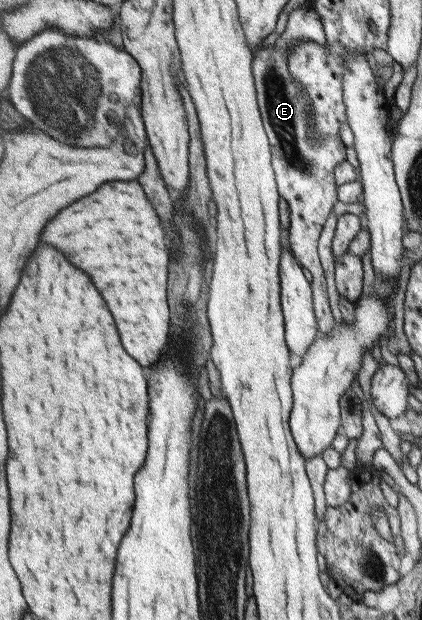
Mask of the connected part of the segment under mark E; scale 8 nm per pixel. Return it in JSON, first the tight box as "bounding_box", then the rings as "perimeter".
{"bounding_box":[251,45,346,333],"perimeter":[[[274,45],[271,46],[267,46],[267,48],[262,48],[262,50],[258,50],[257,54],[253,54],[253,60],[251,60],[251,74],[253,76],[253,85],[254,85],[254,90],[255,90],[255,96],[257,96],[257,106],[259,106],[259,114],[261,114],[261,122],[263,124],[263,128],[265,130],[265,134],[267,136],[267,140],[269,140],[269,153],[270,153],[270,165],[271,168],[273,168],[273,174],[274,174],[274,178],[275,178],[275,184],[277,186],[277,192],[279,192],[279,196],[284,197],[285,202],[288,206],[288,210],[289,210],[289,228],[288,228],[288,239],[289,239],[289,248],[291,248],[291,252],[293,253],[293,256],[296,257],[296,259],[298,261],[300,261],[301,265],[303,265],[303,267],[305,267],[306,269],[309,269],[310,275],[313,276],[313,282],[312,282],[312,302],[313,302],[313,308],[315,309],[316,312],[316,318],[317,321],[319,322],[319,326],[321,329],[321,333],[329,333],[329,331],[331,331],[331,327],[333,327],[333,323],[335,323],[335,321],[333,320],[333,316],[331,316],[331,310],[329,310],[329,304],[328,304],[328,300],[327,300],[327,292],[326,292],[326,286],[325,286],[325,276],[323,276],[323,268],[321,268],[320,262],[318,260],[318,254],[317,254],[317,237],[319,237],[319,233],[321,232],[321,227],[324,226],[325,224],[325,218],[327,218],[327,215],[331,212],[333,205],[337,202],[337,198],[336,198],[336,186],[333,180],[333,170],[335,168],[335,165],[340,164],[341,162],[343,162],[343,156],[345,156],[346,154],[343,154],[343,144],[341,144],[341,142],[339,142],[339,140],[337,140],[337,138],[333,138],[333,137],[327,137],[327,139],[321,139],[321,141],[317,142],[317,139],[311,139],[311,137],[309,137],[308,134],[308,127],[309,127],[309,116],[311,116],[311,103],[309,103],[309,97],[308,94],[306,94],[306,90],[304,90],[304,88],[302,88],[302,85],[300,84],[300,82],[297,82],[296,80],[293,79],[293,76],[291,76],[291,73],[289,73],[288,70],[288,60],[289,60],[289,53],[288,50],[289,48],[291,48],[291,46],[295,46],[295,45],[289,45],[289,47],[287,47],[286,50],[275,50]]]}

